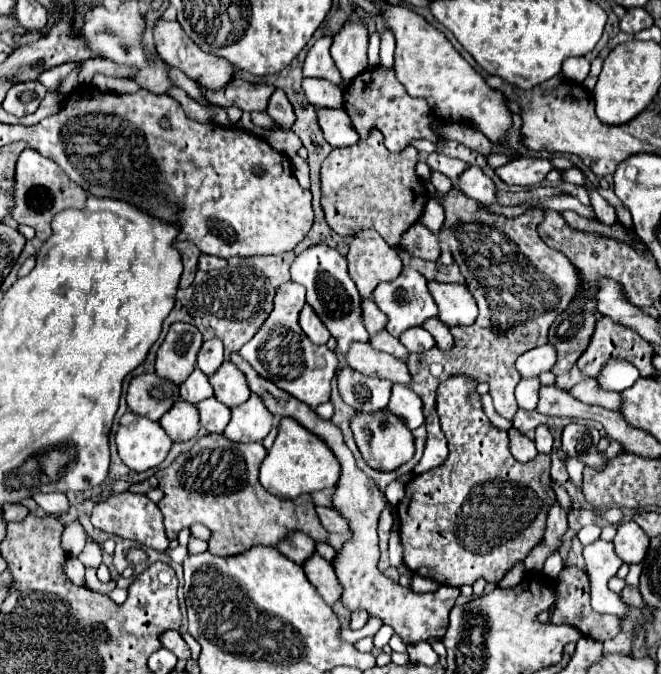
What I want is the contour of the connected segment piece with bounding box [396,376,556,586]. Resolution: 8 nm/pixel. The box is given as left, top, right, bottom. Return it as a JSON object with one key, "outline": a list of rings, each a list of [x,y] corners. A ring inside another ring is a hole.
{"outline":[[[452,376],[440,384],[436,392],[436,412],[446,434],[450,454],[444,464],[414,476],[412,482],[406,484],[406,498],[396,508],[404,544],[404,562],[414,574],[432,578],[444,586],[474,584],[478,578],[486,578],[486,582],[496,584],[544,538],[546,514],[556,502],[556,496],[550,488],[550,456],[538,454],[526,464],[512,458],[508,448],[508,432],[494,428],[486,418],[480,394],[476,392],[476,380],[472,380],[472,376]],[[448,506],[452,528],[440,526],[438,518]]]}

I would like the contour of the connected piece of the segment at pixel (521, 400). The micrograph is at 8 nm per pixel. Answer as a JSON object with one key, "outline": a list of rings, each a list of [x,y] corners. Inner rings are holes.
{"outline":[[[538,376],[532,378],[522,378],[516,386],[516,402],[522,410],[536,410],[538,404],[538,390],[540,390],[540,380]]]}

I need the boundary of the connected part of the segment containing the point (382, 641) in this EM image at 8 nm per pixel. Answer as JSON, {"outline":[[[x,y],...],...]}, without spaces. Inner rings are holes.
{"outline":[[[382,626],[372,638],[374,638],[374,648],[382,648],[382,646],[386,646],[388,644],[388,640],[392,638],[392,628],[388,628],[388,626]]]}

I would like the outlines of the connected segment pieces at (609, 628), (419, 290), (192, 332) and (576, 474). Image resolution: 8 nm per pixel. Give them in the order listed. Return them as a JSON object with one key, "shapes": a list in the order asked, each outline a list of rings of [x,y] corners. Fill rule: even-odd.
{"shapes":[[[[568,566],[560,572],[558,580],[556,580],[556,590],[558,590],[558,598],[556,598],[556,606],[554,612],[550,616],[550,624],[568,624],[578,628],[584,636],[604,642],[614,638],[622,630],[622,621],[610,614],[600,614],[592,610],[590,606],[590,584],[588,584],[588,576],[586,572],[582,572],[580,568]]],[[[404,268],[400,272],[400,276],[396,280],[390,280],[390,282],[382,282],[376,290],[374,290],[374,302],[378,304],[378,308],[390,318],[388,322],[388,332],[392,336],[400,336],[404,330],[412,328],[412,326],[422,326],[428,318],[436,316],[438,314],[438,306],[436,302],[432,300],[430,292],[428,292],[428,286],[426,286],[426,278],[418,272],[418,270],[412,270],[412,268]]],[[[174,322],[166,340],[158,348],[156,374],[180,384],[196,368],[196,354],[202,346],[202,334],[196,326],[186,322]]],[[[569,457],[566,460],[567,471],[569,474],[570,479],[572,479],[573,483],[581,488],[582,486],[582,479],[583,479],[583,473],[584,470],[584,464],[580,462],[578,459]]]]}

